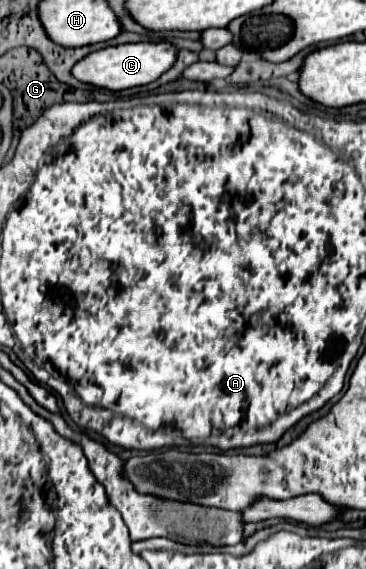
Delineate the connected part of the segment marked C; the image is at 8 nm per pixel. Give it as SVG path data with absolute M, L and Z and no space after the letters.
M137 42L137 44L107 46L103 50L91 52L81 62L77 62L73 68L73 76L81 82L117 92L117 90L155 82L161 74L173 68L173 64L177 62L177 54L179 54L179 48L173 46L171 42Z

